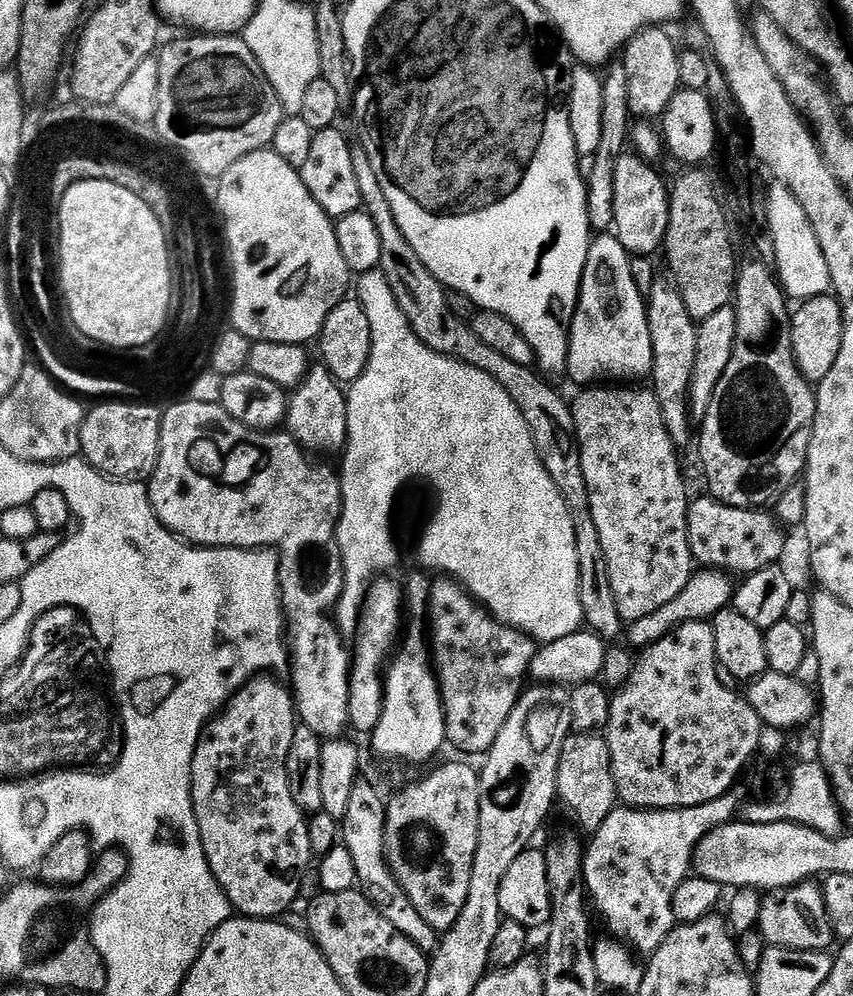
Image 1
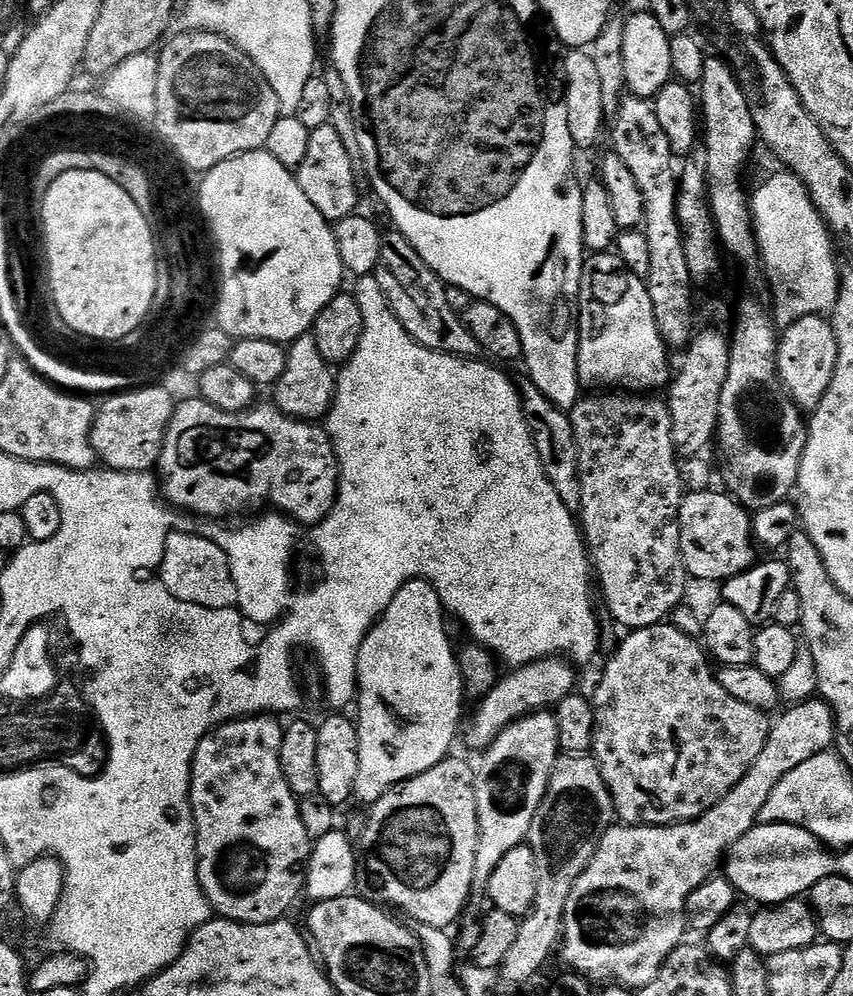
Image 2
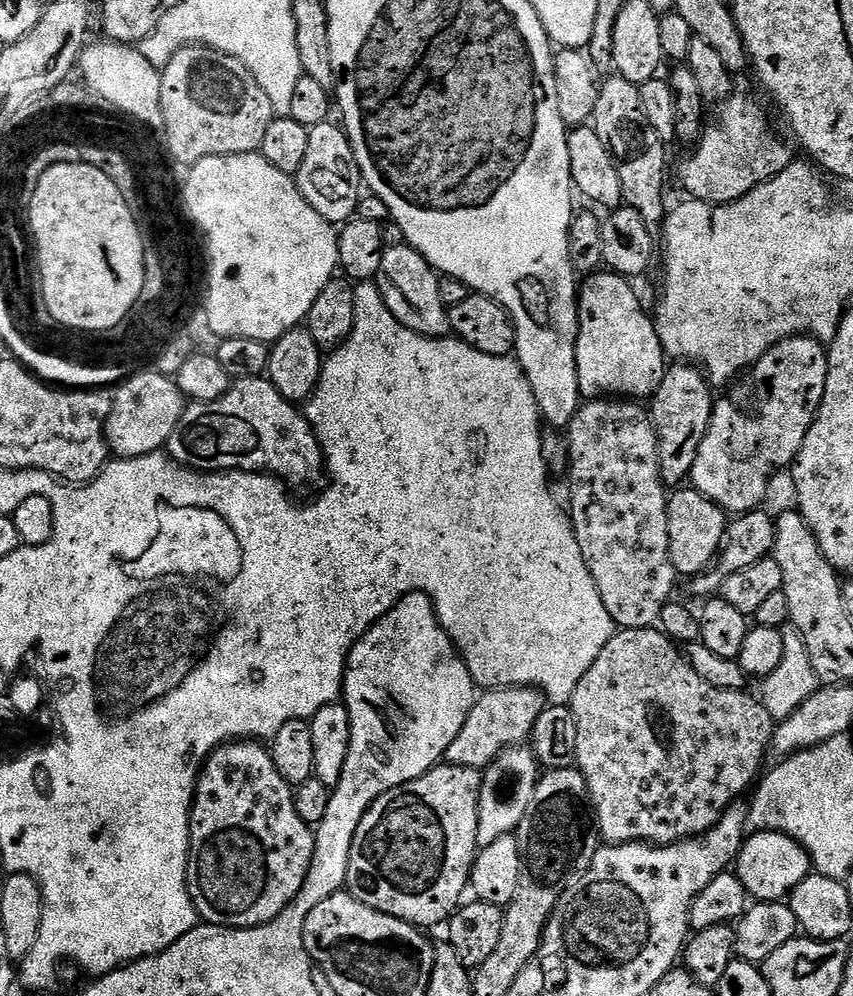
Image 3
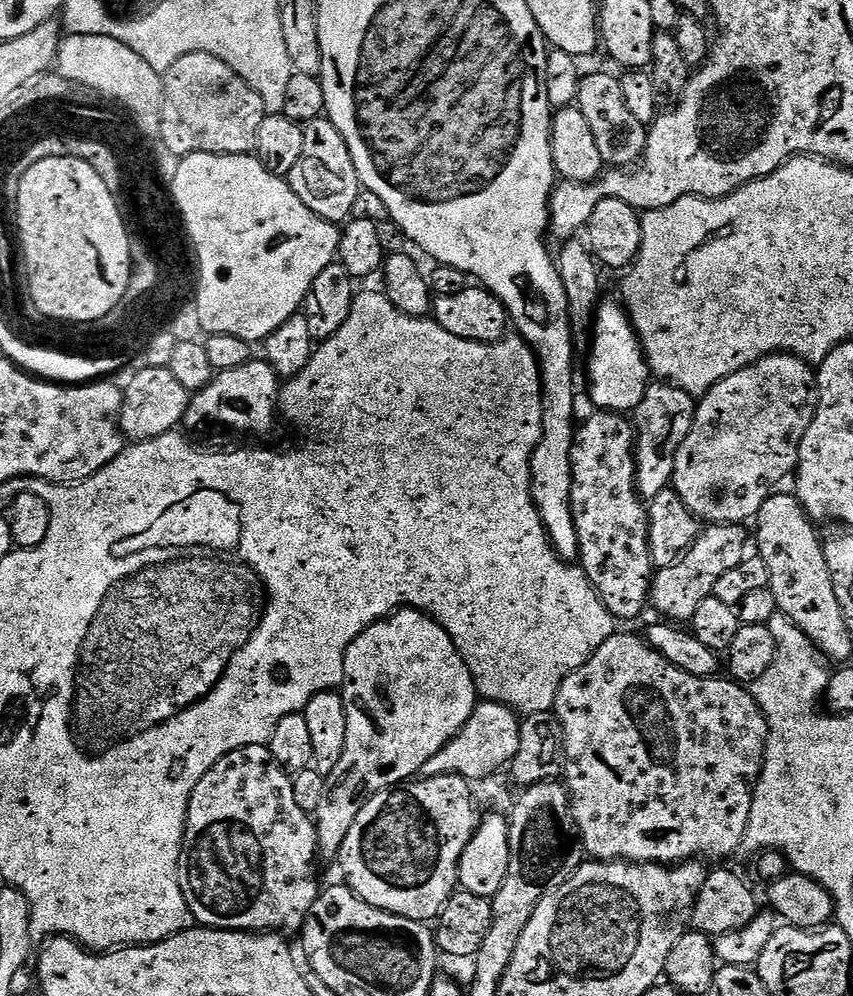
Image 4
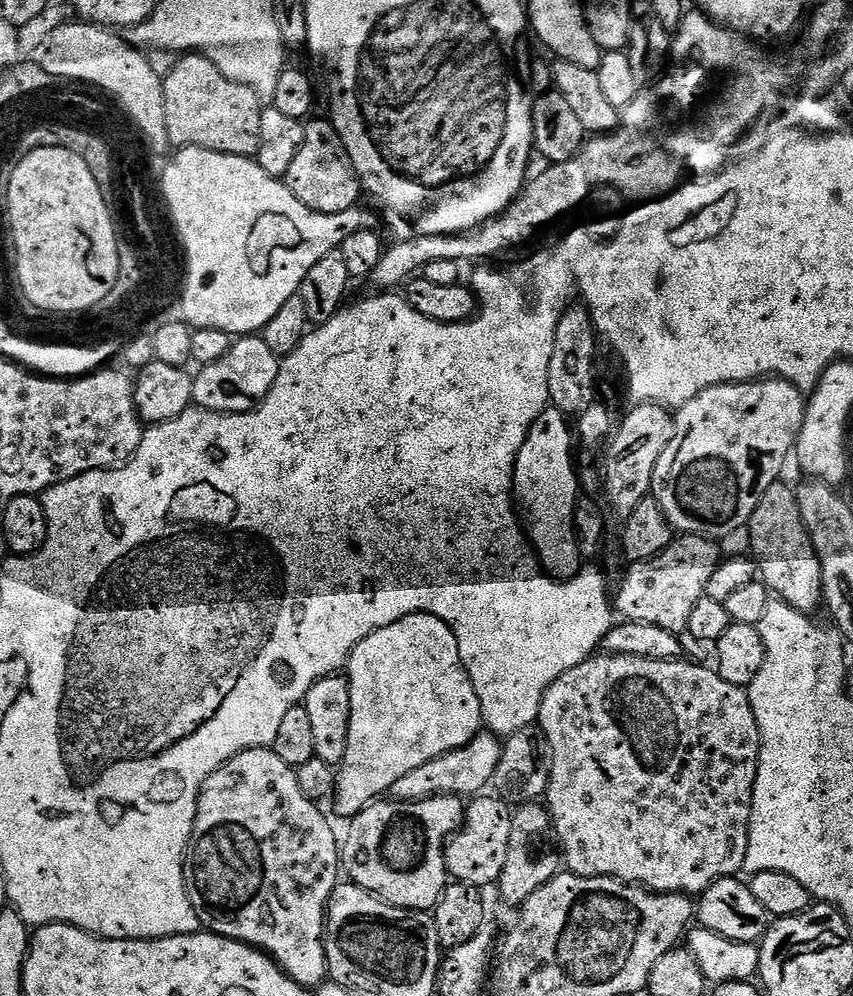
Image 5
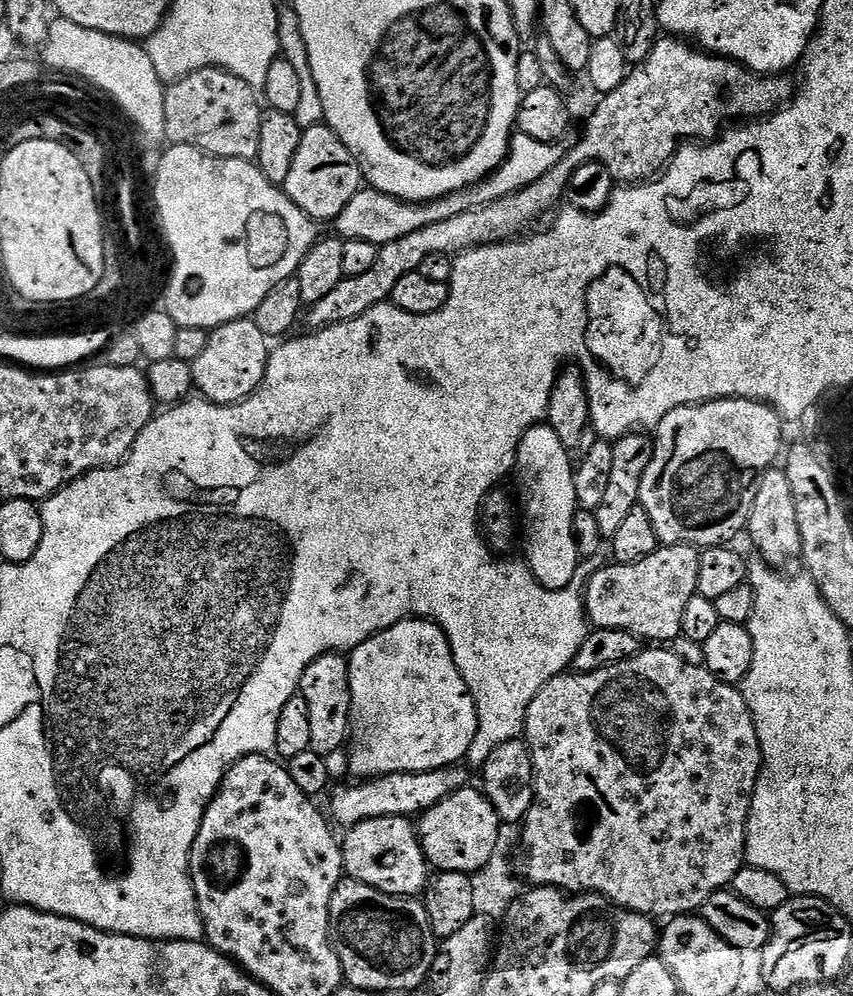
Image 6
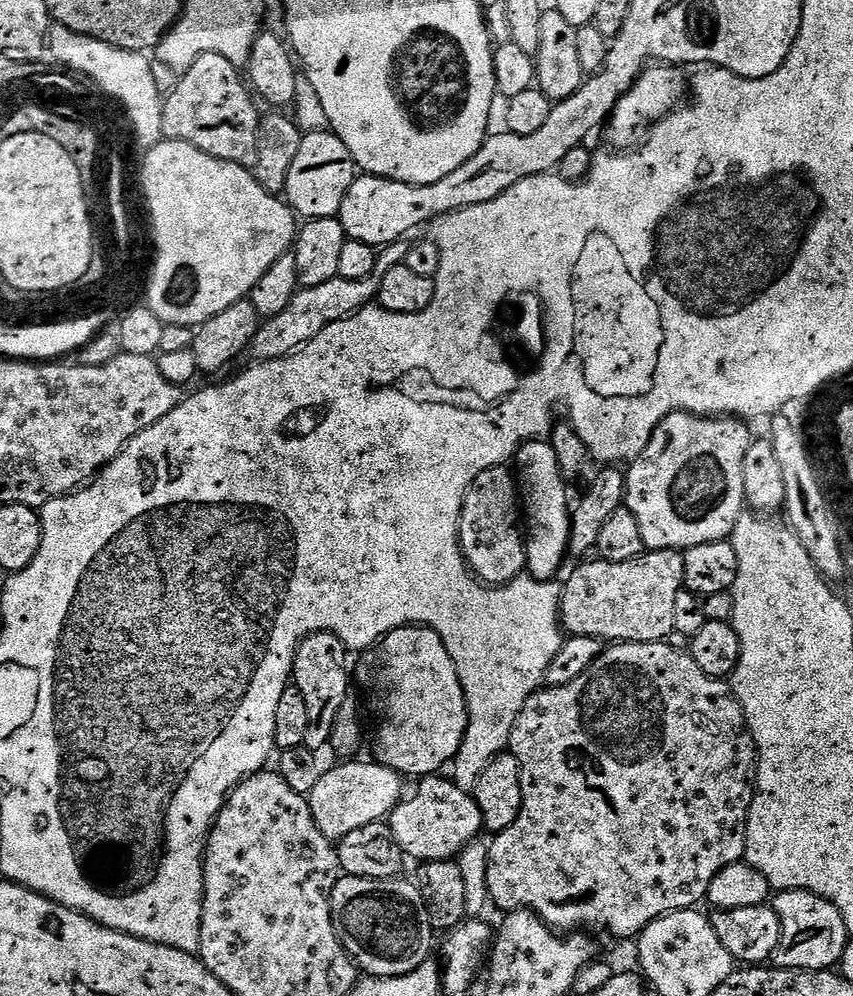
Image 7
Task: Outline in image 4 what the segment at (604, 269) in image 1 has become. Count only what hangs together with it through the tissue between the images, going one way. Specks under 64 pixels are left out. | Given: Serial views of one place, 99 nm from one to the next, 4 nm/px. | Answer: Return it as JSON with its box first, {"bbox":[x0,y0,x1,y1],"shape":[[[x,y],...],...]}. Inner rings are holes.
{"bbox":[588,299,650,413],"shape":[[[605,299],[596,310],[596,318],[590,329],[591,336],[592,358],[588,362],[589,398],[596,403],[597,409],[606,412],[635,413],[650,383],[650,367],[625,305]]]}

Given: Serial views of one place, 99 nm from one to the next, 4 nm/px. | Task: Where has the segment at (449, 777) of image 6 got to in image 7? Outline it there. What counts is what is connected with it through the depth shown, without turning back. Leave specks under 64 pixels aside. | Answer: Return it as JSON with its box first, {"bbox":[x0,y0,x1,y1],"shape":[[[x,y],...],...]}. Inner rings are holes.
{"bbox":[306,758,406,842],"shape":[[[360,758],[349,759],[352,760],[349,764],[340,764],[337,768],[330,769],[329,772],[328,769],[321,771],[314,790],[310,790],[306,797],[310,806],[310,814],[314,814],[314,822],[318,826],[318,830],[322,830],[322,834],[326,834],[326,838],[333,842],[344,840],[346,834],[354,834],[354,830],[362,830],[362,826],[387,821],[406,796],[406,791],[404,792],[406,780],[399,772],[379,762],[367,764],[364,760],[356,759]]]}

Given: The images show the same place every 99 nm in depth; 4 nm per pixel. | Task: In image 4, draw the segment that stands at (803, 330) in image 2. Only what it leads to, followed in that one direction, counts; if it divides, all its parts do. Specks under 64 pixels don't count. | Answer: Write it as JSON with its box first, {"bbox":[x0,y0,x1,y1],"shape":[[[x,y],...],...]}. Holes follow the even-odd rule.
{"bbox":[674,352,817,525],"shape":[[[773,352],[730,374],[704,393],[696,409],[692,456],[688,450],[684,450],[676,457],[674,491],[705,525],[747,525],[751,516],[752,519],[759,517],[768,497],[779,489],[776,487],[795,473],[802,438],[816,413],[817,373],[817,369],[801,356],[790,352]]]}

